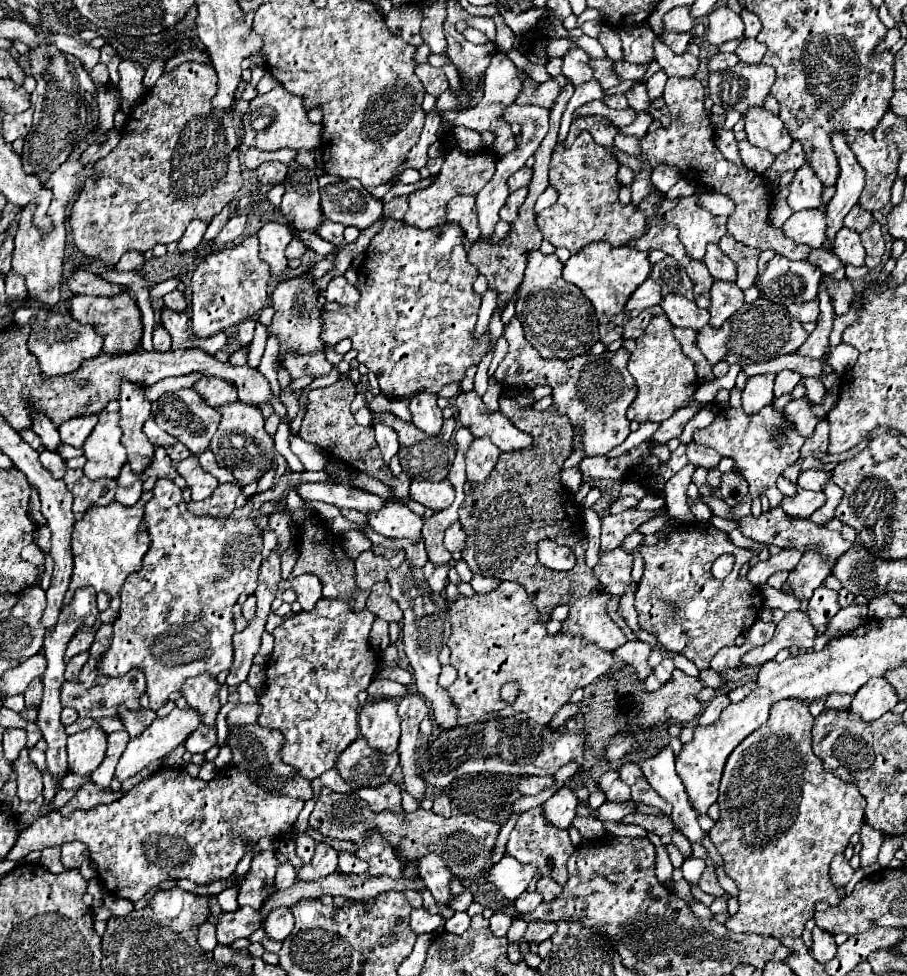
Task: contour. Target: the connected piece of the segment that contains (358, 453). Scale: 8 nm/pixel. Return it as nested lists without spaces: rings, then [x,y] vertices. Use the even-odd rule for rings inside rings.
[[[341,376],[333,386],[311,390],[309,392],[309,402],[311,404],[309,404],[309,410],[303,418],[299,436],[305,442],[317,444],[323,450],[331,452],[333,456],[345,460],[353,470],[373,474],[381,482],[391,484],[391,470],[387,466],[383,466],[383,462],[381,462],[381,452],[379,452],[379,446],[375,442],[373,426],[357,424],[353,414],[349,412],[349,404],[355,398],[355,394],[357,394],[357,386],[351,382],[349,376]]]

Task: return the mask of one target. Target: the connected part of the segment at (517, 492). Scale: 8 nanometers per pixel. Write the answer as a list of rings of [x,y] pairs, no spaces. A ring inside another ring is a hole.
[[[501,398],[499,406],[501,414],[505,414],[519,430],[533,436],[535,448],[501,454],[493,474],[483,484],[465,482],[465,502],[459,508],[459,522],[467,534],[463,560],[473,574],[521,584],[537,610],[549,614],[555,606],[569,604],[573,598],[599,586],[593,570],[585,564],[587,538],[581,526],[583,514],[577,510],[573,494],[561,484],[563,462],[573,452],[569,420],[561,418],[555,406],[551,406],[551,414],[521,408],[511,398]],[[543,538],[570,548],[576,555],[575,568],[569,572],[557,572],[539,564],[537,540]]]

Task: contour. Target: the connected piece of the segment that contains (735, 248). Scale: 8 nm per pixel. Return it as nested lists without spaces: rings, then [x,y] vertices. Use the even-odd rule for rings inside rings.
[[[723,236],[719,242],[719,248],[723,250],[725,256],[729,256],[735,266],[737,266],[737,286],[741,290],[747,290],[755,284],[757,278],[757,260],[759,260],[759,250],[747,248],[741,242],[735,242],[733,236]]]

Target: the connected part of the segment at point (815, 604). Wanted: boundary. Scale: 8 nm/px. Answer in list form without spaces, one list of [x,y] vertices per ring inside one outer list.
[[[819,586],[811,600],[809,600],[809,620],[811,624],[815,626],[817,634],[825,634],[827,632],[827,626],[829,626],[829,620],[839,612],[839,602],[837,602],[837,592],[825,588],[825,586]]]

